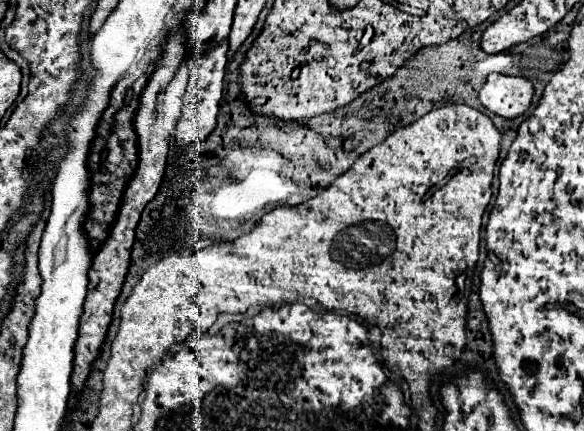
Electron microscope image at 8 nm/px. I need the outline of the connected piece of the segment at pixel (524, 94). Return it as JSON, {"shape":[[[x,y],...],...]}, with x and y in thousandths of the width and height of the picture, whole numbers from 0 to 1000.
{"shape":[[[837,172],[820,213],[820,232],[841,260],[861,274],[885,274],[906,255],[916,204],[909,186],[868,172]]]}

